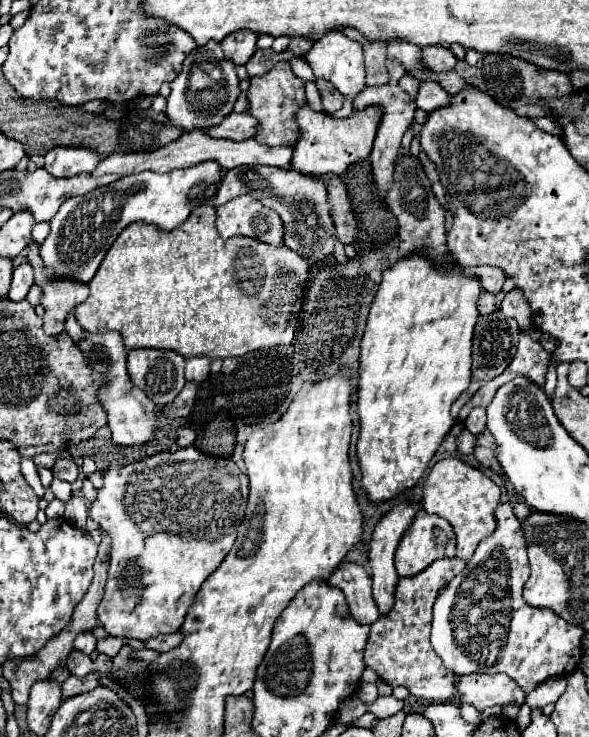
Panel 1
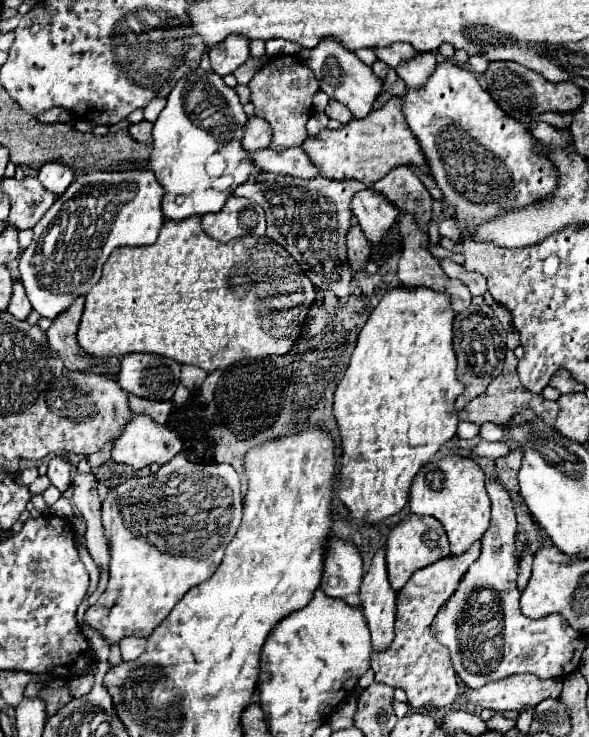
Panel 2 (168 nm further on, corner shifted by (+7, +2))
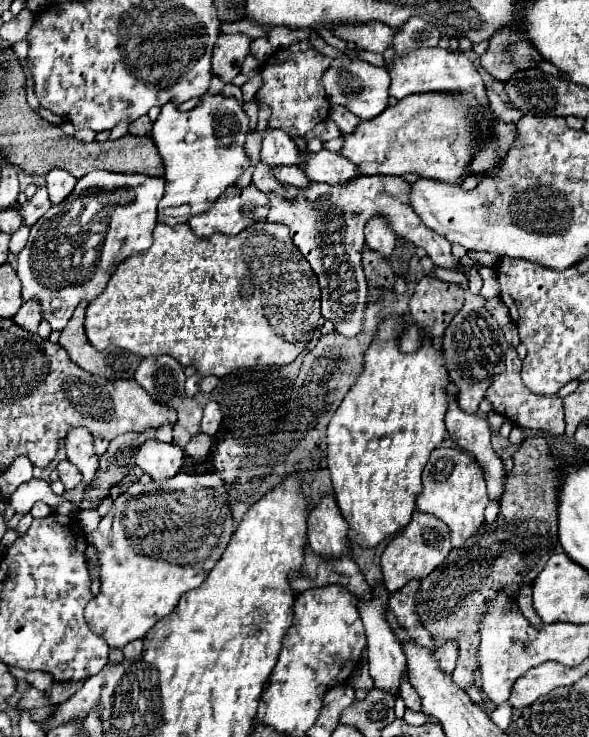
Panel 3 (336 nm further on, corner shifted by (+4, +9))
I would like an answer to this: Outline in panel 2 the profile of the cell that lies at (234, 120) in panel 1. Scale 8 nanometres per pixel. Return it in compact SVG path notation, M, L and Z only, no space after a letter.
M250 117L248 123L244 125L244 137L242 137L242 147L246 151L256 151L256 149L264 149L270 145L270 137L272 137L272 129L268 127L268 123L260 117Z

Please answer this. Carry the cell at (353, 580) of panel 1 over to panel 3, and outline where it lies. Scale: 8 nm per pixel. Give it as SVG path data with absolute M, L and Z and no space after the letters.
M333 494L321 496L321 500L311 506L307 516L307 540L313 552L329 556L349 552L347 530L347 522L339 512Z

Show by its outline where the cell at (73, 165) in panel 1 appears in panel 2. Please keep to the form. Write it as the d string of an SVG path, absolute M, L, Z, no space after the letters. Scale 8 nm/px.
M48 161L48 163L44 163L44 165L40 167L38 179L40 179L40 183L42 183L48 191L60 195L60 193L66 191L68 185L74 181L74 171L72 171L72 167L68 167L66 163Z

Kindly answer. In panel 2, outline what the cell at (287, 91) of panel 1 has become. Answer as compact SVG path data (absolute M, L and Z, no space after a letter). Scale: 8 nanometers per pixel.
M288 55L278 57L278 59L272 59L268 65L264 65L260 71L256 71L248 87L252 91L250 101L256 109L256 115L266 119L274 131L272 143L270 143L274 151L284 151L288 147L300 145L308 137L306 121L314 111L312 95L318 91L318 81L308 67L304 67L302 63L294 61Z

